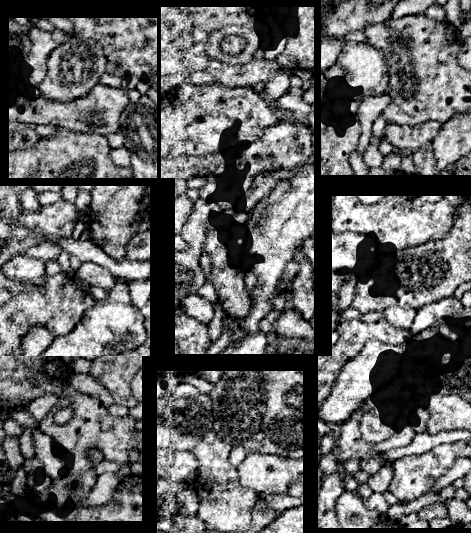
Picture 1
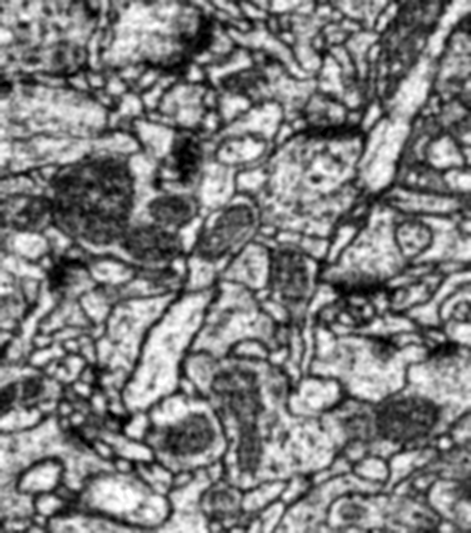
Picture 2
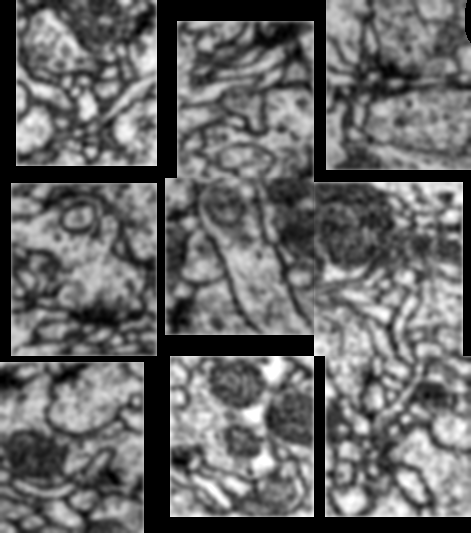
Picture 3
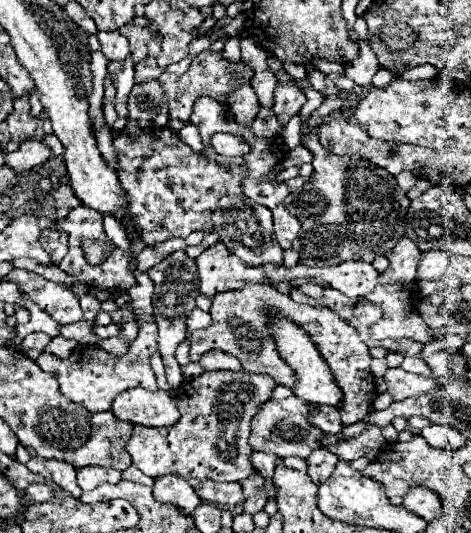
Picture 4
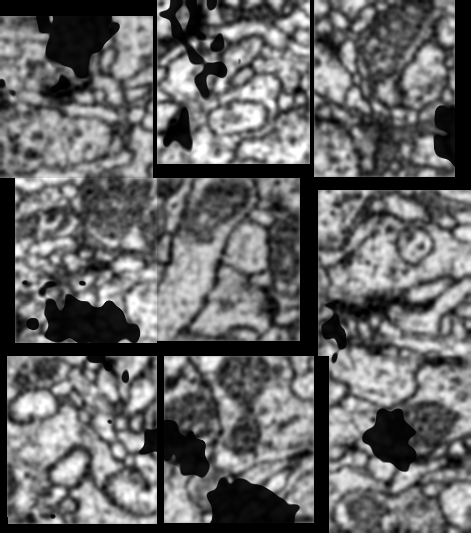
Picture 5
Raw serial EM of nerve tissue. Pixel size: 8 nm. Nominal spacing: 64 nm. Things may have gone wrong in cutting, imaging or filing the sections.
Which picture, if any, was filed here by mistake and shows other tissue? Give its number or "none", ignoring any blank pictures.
none

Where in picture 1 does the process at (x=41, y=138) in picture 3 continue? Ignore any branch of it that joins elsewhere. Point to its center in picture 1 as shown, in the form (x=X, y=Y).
(x=293, y=324)

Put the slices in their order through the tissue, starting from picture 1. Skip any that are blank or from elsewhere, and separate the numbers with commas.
1, 4, 2, 5, 3

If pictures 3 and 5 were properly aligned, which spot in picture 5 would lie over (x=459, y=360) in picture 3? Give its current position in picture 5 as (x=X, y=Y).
(x=26, y=335)

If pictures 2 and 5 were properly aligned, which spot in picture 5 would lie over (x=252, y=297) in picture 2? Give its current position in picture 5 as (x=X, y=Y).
(x=246, y=282)

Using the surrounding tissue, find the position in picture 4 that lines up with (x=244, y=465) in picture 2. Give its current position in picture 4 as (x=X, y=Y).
(x=234, y=458)

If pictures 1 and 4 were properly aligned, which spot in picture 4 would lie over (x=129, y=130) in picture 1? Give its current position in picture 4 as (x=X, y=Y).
(x=193, y=290)

